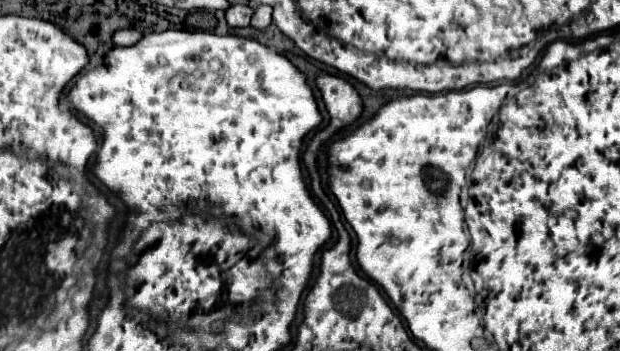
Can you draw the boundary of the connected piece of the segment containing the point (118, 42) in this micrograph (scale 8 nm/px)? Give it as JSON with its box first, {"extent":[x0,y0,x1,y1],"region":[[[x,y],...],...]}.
{"extent":[115,28,143,46],"region":[[[135,28],[131,30],[117,30],[115,32],[115,46],[133,46],[143,38],[143,34]]]}

